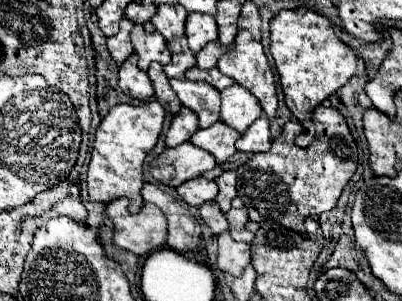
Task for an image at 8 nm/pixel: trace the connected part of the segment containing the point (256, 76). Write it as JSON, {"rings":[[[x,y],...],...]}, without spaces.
{"rings":[[[240,30],[236,40],[234,40],[234,46],[218,60],[218,70],[226,76],[230,76],[234,82],[238,82],[240,86],[244,86],[246,90],[250,90],[256,100],[262,104],[262,114],[268,118],[268,120],[274,120],[276,116],[276,110],[278,110],[278,96],[276,96],[276,84],[274,84],[274,74],[272,74],[272,68],[268,64],[268,58],[262,50],[262,44],[258,40],[254,40],[250,36],[250,32],[244,32]]]}

